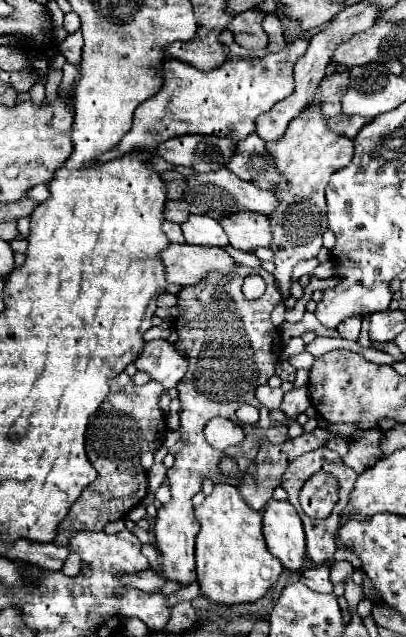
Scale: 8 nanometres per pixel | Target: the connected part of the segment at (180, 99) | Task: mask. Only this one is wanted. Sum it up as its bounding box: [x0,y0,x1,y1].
[99,37,309,161]

